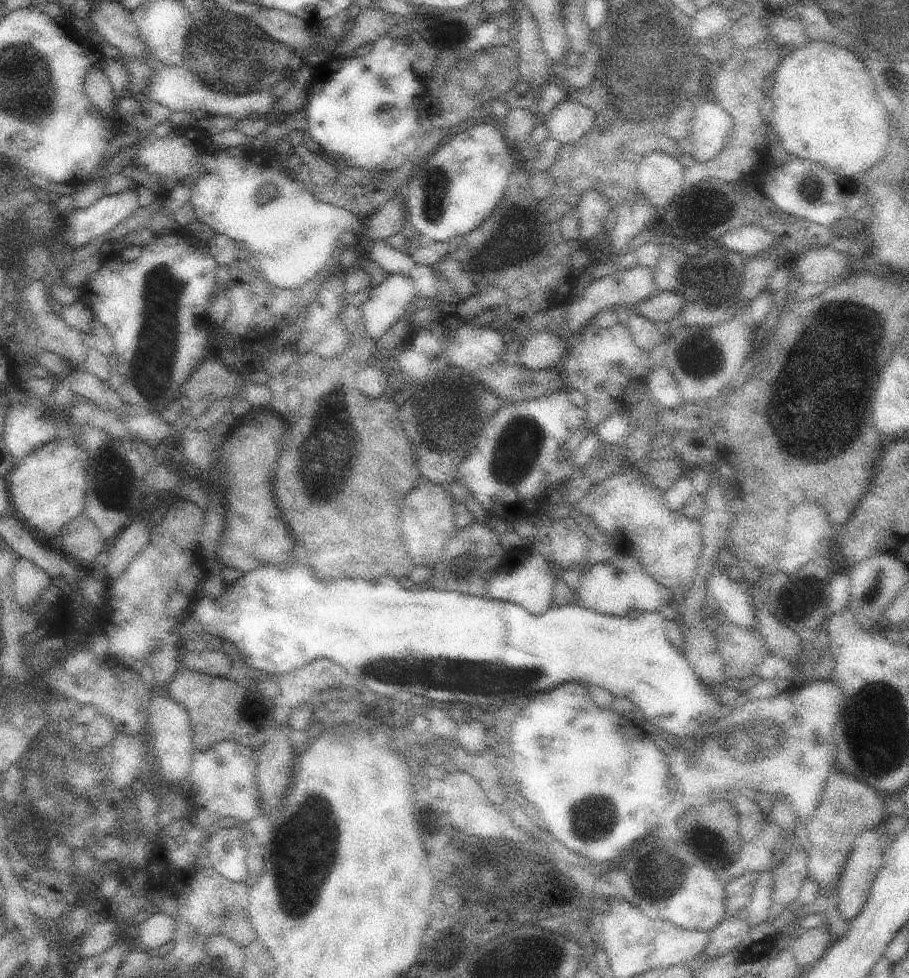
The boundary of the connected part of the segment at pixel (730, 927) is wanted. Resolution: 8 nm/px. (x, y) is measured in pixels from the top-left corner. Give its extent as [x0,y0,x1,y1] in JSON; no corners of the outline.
[703,914,749,958]

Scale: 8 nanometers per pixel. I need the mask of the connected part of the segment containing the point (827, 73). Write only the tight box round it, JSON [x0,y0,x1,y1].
[769,42,889,184]

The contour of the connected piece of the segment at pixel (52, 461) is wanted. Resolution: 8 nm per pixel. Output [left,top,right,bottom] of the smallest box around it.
[7,436,87,538]

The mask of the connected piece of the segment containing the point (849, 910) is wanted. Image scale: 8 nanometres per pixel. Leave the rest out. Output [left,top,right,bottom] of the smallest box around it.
[835,830,885,924]

